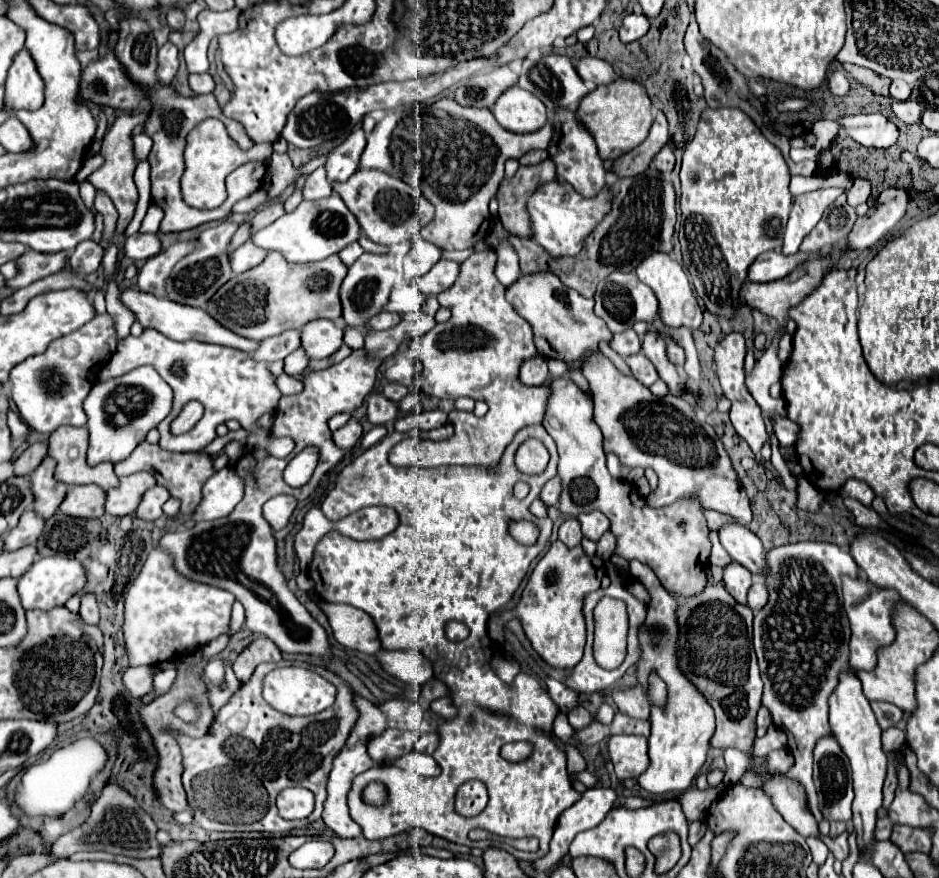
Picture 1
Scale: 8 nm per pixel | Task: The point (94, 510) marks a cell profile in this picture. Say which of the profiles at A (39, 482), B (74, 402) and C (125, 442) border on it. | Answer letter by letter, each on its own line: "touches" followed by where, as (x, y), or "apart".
A: touches (64, 498)
B: apart
C: apart

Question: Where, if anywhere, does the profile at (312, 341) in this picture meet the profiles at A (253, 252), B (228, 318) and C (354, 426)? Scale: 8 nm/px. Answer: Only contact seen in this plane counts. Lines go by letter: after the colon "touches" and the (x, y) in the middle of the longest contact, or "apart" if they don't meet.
A: apart
B: touches (319, 318)
C: apart

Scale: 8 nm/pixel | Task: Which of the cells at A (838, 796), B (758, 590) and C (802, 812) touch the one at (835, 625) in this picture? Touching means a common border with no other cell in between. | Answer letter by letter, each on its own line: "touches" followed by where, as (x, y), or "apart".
A: touches (811, 775)
B: touches (768, 597)
C: touches (805, 795)

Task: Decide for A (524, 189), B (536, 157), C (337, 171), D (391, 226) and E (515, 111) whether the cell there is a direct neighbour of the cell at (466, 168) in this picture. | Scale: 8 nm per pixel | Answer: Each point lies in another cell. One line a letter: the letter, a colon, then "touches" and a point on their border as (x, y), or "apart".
A: touches (498, 186)
B: touches (531, 150)
C: touches (363, 150)
D: touches (433, 209)
E: touches (511, 130)

